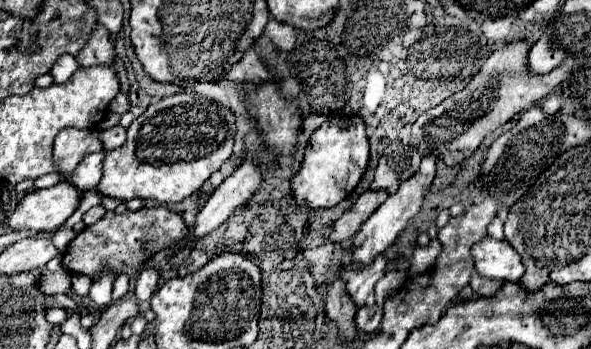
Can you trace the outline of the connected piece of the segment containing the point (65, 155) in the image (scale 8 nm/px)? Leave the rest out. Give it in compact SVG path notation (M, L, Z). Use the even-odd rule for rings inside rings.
M62 129L54 141L54 163L60 175L66 177L84 155L102 151L102 141L96 129Z

